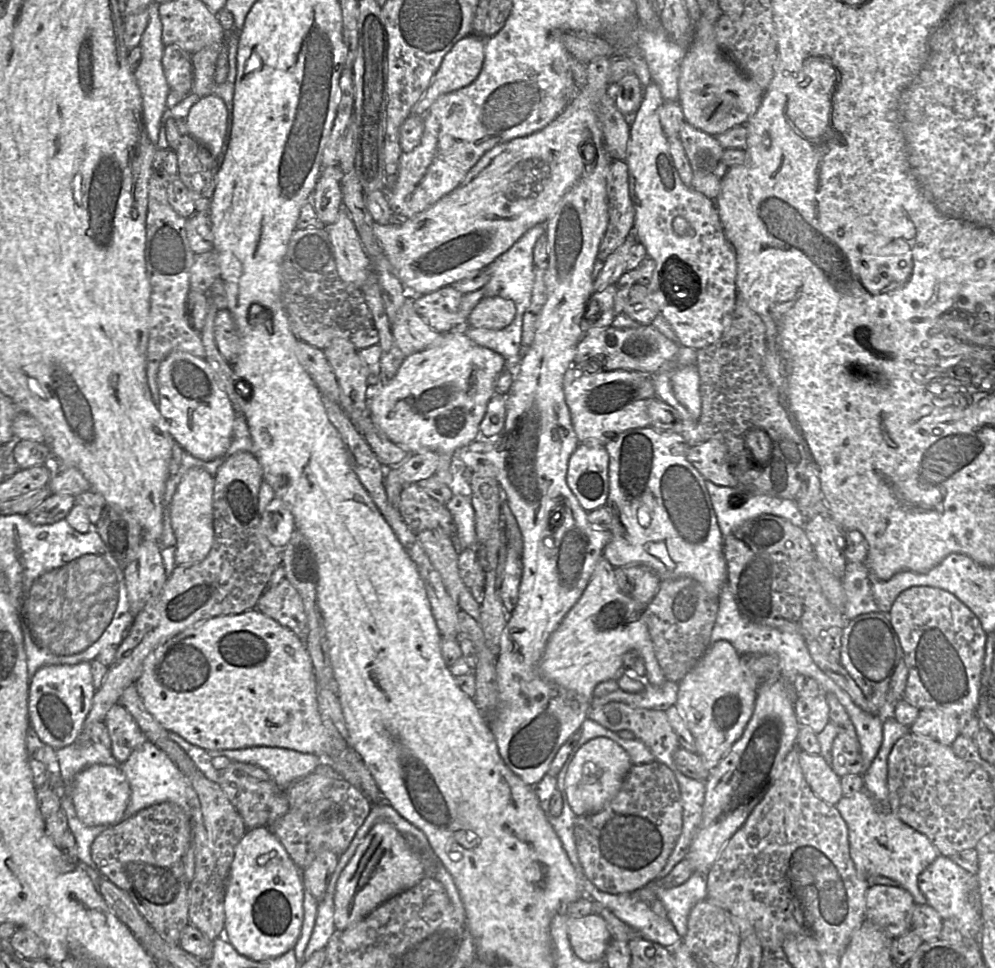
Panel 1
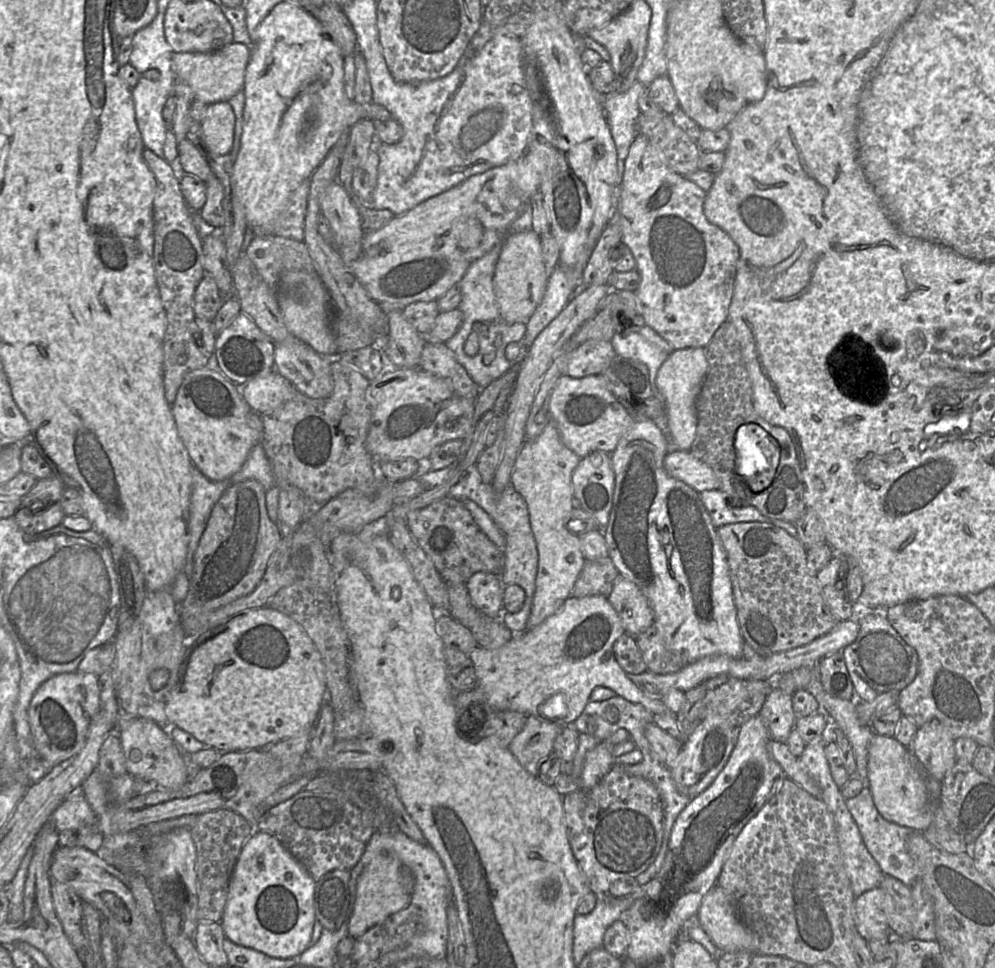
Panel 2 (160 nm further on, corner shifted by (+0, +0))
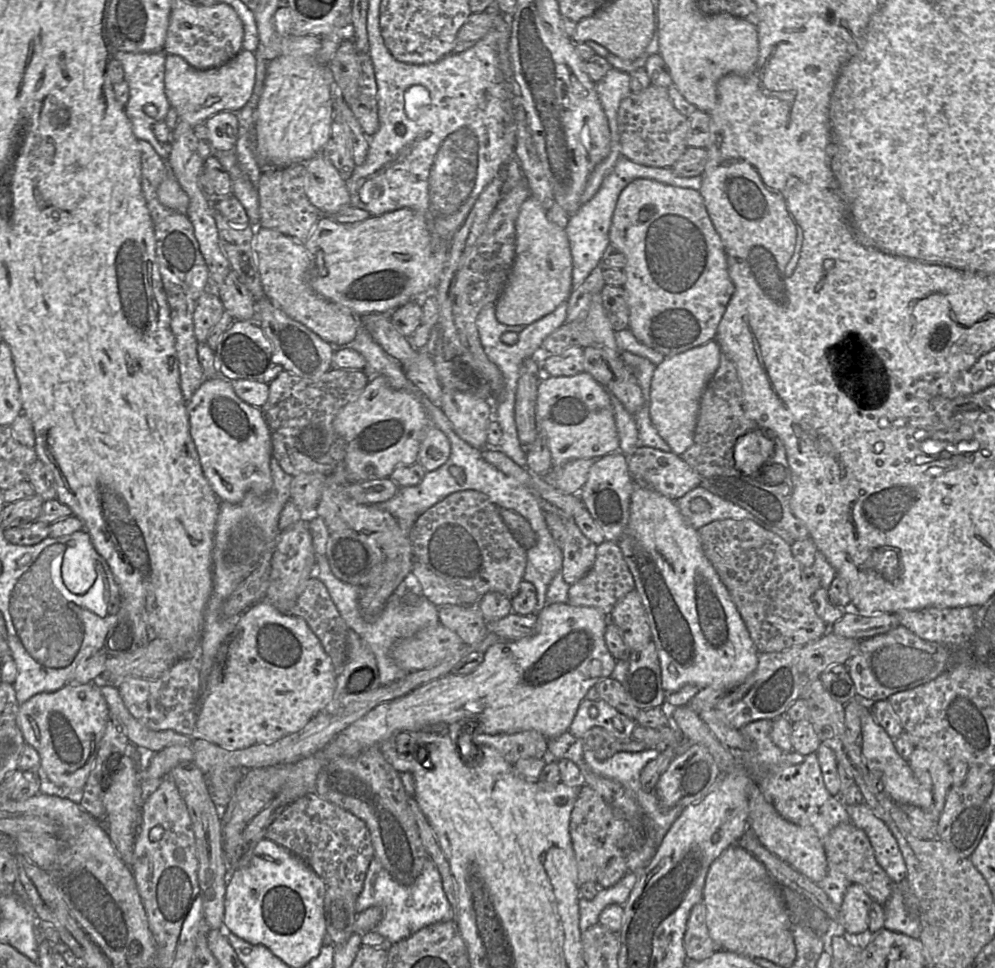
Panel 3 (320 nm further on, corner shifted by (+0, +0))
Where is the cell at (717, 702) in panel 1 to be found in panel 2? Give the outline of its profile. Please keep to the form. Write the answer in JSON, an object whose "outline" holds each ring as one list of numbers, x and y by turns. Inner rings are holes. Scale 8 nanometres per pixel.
{"outline":[[708,715,684,741,673,766,672,780,678,792,693,799,703,792,716,778,728,761,736,742,738,729,726,718]]}

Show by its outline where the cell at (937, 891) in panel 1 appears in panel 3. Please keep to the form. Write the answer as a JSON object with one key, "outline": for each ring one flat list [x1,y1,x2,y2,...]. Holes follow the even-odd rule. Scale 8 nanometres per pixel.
{"outline":[[894,885,887,901,882,905,884,928,919,938,921,923,918,913,909,912,904,903,901,885]]}

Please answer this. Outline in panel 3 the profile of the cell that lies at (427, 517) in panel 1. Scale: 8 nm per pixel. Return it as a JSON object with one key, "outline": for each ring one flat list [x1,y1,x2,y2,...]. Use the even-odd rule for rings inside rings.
{"outline":[[463,490,455,492,426,510,416,519,410,532,410,539,414,558,451,586,466,606,477,606,478,601,488,592,498,592,511,599,511,597,518,591,519,584,523,580,527,563,527,549,518,543,509,528,504,523,500,515,500,508,493,504,485,494,476,490]]}

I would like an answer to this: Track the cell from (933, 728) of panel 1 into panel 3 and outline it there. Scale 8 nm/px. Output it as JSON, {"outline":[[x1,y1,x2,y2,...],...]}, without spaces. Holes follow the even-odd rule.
{"outline":[[915,747,908,763,920,786,932,793,932,806,923,810,932,820,939,821,946,796,952,786,948,762,925,748]]}

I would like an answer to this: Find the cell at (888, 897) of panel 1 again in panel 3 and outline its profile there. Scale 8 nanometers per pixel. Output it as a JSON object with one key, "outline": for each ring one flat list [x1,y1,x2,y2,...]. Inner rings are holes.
{"outline":[[851,884,839,907,840,922,846,934,856,936,869,931,868,912,873,899,859,884]]}

